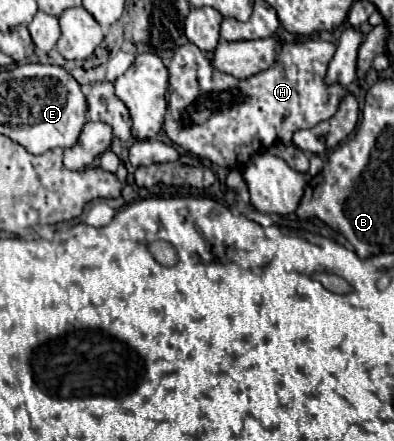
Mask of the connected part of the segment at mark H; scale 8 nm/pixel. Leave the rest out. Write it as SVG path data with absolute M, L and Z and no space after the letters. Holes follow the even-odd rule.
M321 39L285 43L281 47L281 55L279 55L281 61L275 67L261 71L259 75L253 75L251 79L231 79L231 75L223 75L221 71L215 71L215 67L211 67L211 61L199 51L199 47L195 47L193 43L185 43L175 51L175 55L167 67L169 69L169 91L167 91L167 113L165 113L163 129L175 145L183 147L193 157L207 159L215 165L229 167L229 169L243 167L243 163L247 163L247 159L251 155L269 149L277 141L289 143L291 135L297 129L313 127L315 123L335 115L335 111L337 111L343 95L347 95L347 91L339 83L335 83L331 87L327 87L323 83L327 63L331 61L333 53L335 53L335 45L329 41L321 41ZM175 89L195 89L195 103L193 103L191 93L183 93L183 91L175 91Z

